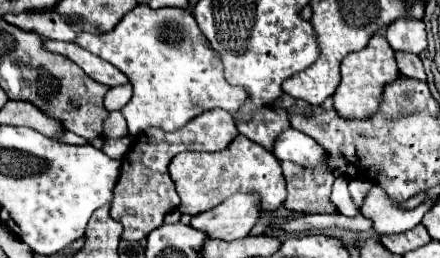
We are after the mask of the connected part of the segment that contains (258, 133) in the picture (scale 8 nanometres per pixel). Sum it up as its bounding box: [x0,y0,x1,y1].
[236,107,290,151]

